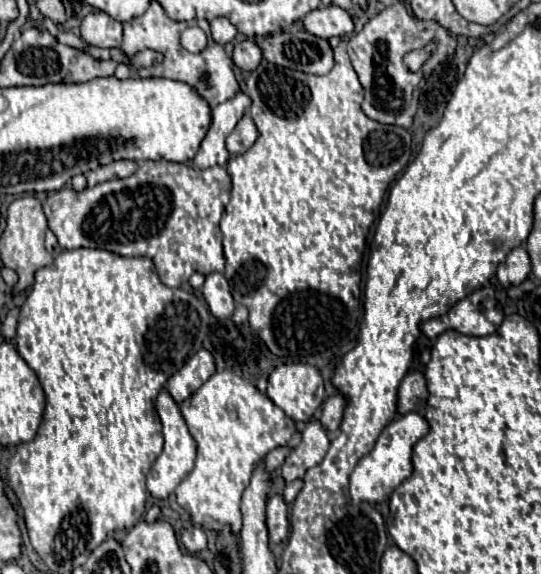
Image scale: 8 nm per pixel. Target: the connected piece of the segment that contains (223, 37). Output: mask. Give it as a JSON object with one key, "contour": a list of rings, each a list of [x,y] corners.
{"contour":[[[215,17],[209,25],[211,25],[211,35],[213,35],[215,43],[219,43],[219,45],[225,45],[225,43],[233,41],[233,37],[237,35],[235,25],[225,17]]]}

